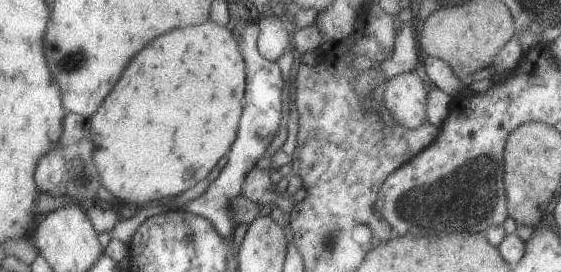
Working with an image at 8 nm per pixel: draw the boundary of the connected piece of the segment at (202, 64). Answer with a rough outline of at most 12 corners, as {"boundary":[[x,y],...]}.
{"boundary":[[229,25],[147,43],[89,118],[102,185],[159,204],[237,137]]}

